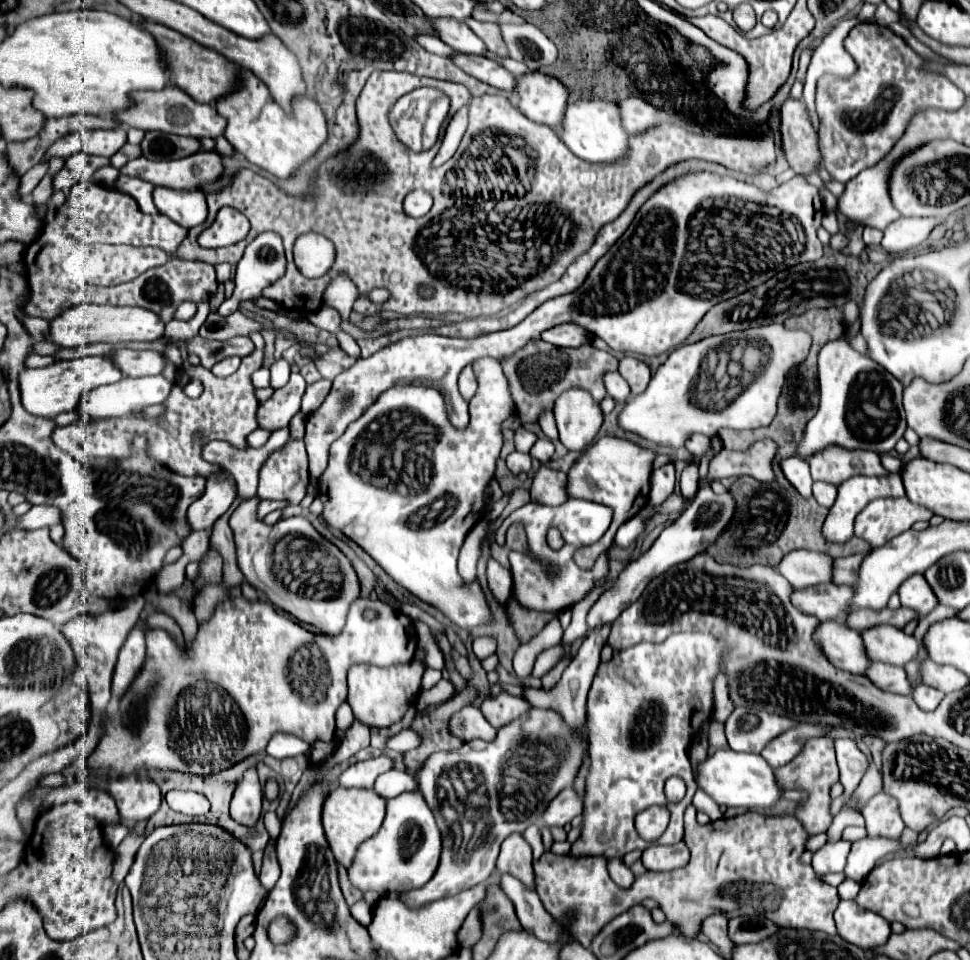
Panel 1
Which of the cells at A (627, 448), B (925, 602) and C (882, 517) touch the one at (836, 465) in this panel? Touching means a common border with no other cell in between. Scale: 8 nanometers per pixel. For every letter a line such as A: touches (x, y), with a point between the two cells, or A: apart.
A: apart
B: apart
C: apart

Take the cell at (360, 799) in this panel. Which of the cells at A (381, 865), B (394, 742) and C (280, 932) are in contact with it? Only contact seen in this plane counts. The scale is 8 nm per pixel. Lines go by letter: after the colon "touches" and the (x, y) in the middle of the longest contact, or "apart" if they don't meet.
A: touches (373, 834)
B: apart
C: apart

